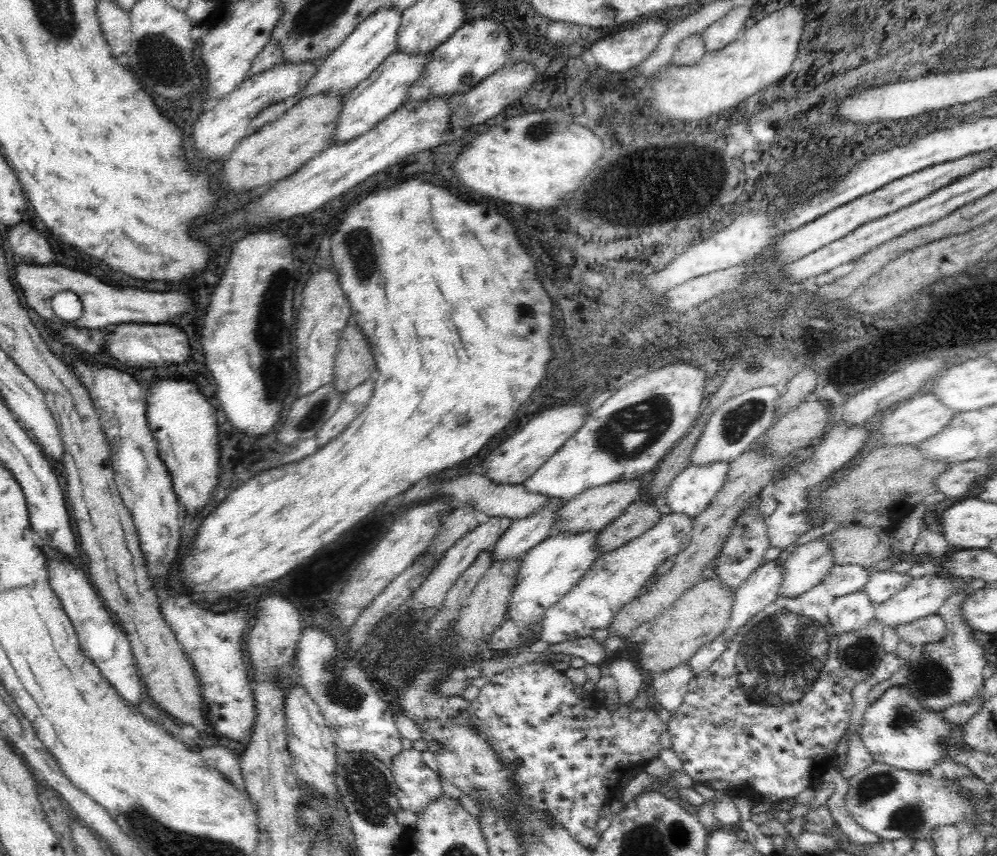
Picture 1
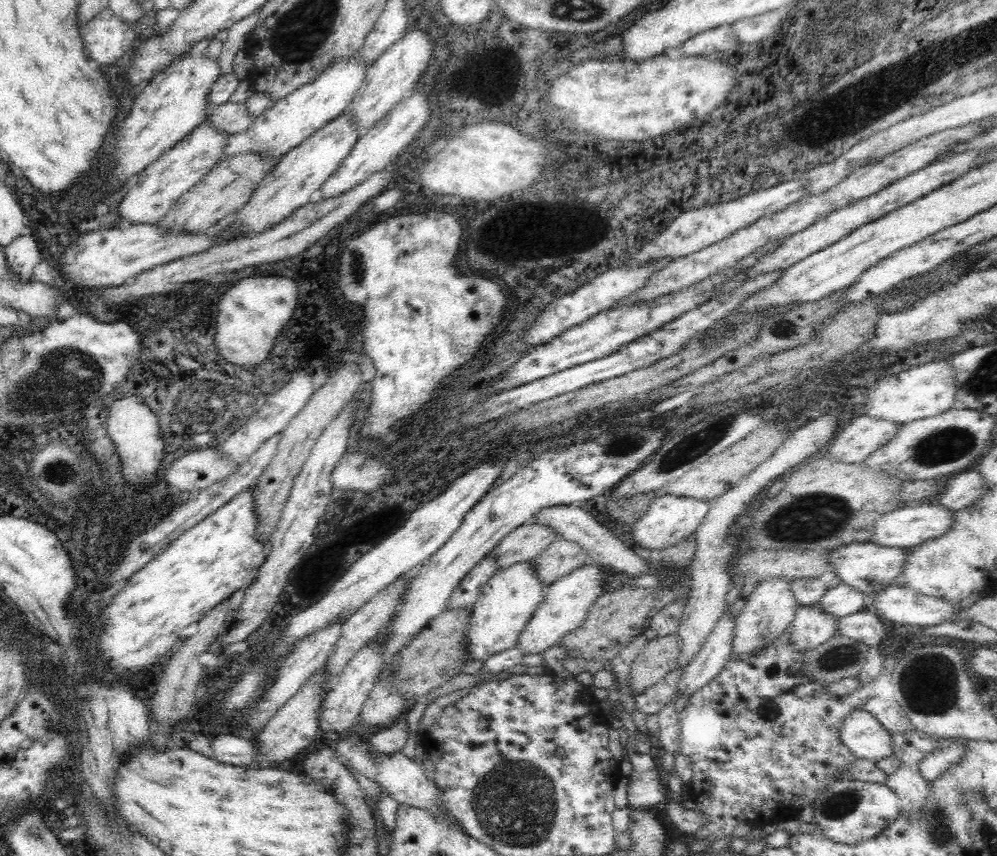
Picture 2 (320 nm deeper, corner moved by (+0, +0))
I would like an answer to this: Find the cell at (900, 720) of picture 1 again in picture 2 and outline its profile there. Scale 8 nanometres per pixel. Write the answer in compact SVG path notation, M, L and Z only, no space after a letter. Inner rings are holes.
M862 709L852 710L842 720L839 738L856 759L875 762L892 754L889 732Z

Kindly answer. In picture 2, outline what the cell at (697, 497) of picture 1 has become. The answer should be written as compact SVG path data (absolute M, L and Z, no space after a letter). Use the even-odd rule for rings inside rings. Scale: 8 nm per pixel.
M664 495L651 500L650 507L646 514L639 519L632 529L632 539L646 550L664 550L669 546L674 546L680 541L687 539L695 530L700 528L703 519L708 514L711 504L700 499L686 497L674 497L674 495Z

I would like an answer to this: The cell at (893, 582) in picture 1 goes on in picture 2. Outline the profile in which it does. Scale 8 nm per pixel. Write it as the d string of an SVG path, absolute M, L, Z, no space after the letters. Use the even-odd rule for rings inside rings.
M840 584L836 587L830 586L825 596L822 596L820 601L816 601L811 606L839 619L848 614L867 609L864 601L862 592L853 590L846 584Z

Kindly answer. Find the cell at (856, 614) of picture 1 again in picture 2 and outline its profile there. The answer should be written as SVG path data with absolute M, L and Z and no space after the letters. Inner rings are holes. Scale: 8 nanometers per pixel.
M798 606L788 628L788 641L798 651L812 650L836 635L837 620L812 606Z

